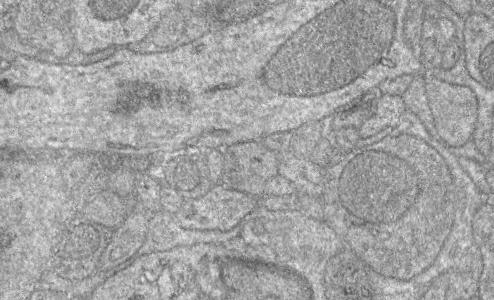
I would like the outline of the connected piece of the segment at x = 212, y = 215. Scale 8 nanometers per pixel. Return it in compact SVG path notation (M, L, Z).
M220 182L213 185L210 191L200 198L185 199L181 209L175 213L175 216L184 229L230 231L258 206L258 198L230 189Z

